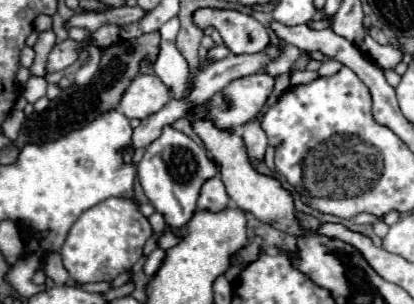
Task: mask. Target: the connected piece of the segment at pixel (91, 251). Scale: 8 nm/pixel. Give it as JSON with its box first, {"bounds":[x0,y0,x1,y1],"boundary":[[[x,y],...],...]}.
{"bounds":[61,197,151,283],"boundary":[[[109,197],[81,213],[77,223],[73,223],[61,247],[61,259],[69,277],[77,283],[113,281],[119,273],[131,269],[139,261],[143,245],[151,235],[151,225],[141,215],[135,201]]]}

